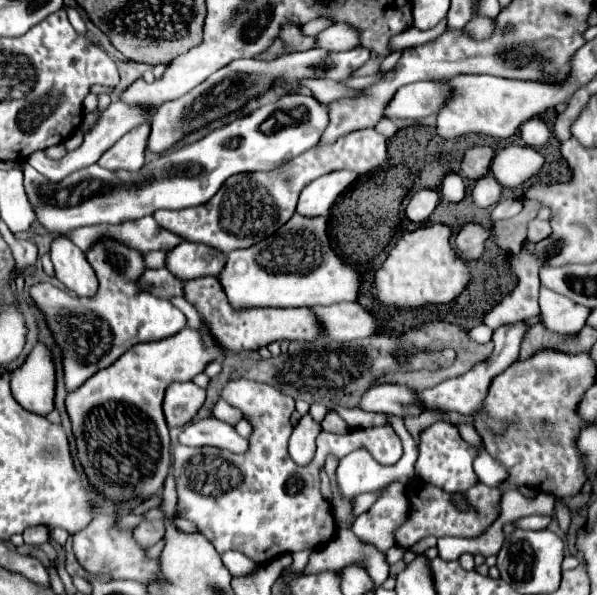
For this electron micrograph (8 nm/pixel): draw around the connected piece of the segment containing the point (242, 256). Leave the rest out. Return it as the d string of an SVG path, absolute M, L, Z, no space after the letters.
M294 214L270 238L244 250L232 250L222 274L218 276L230 304L234 308L310 308L356 302L360 290L360 272L346 264L332 250L326 226L326 216L308 218Z

